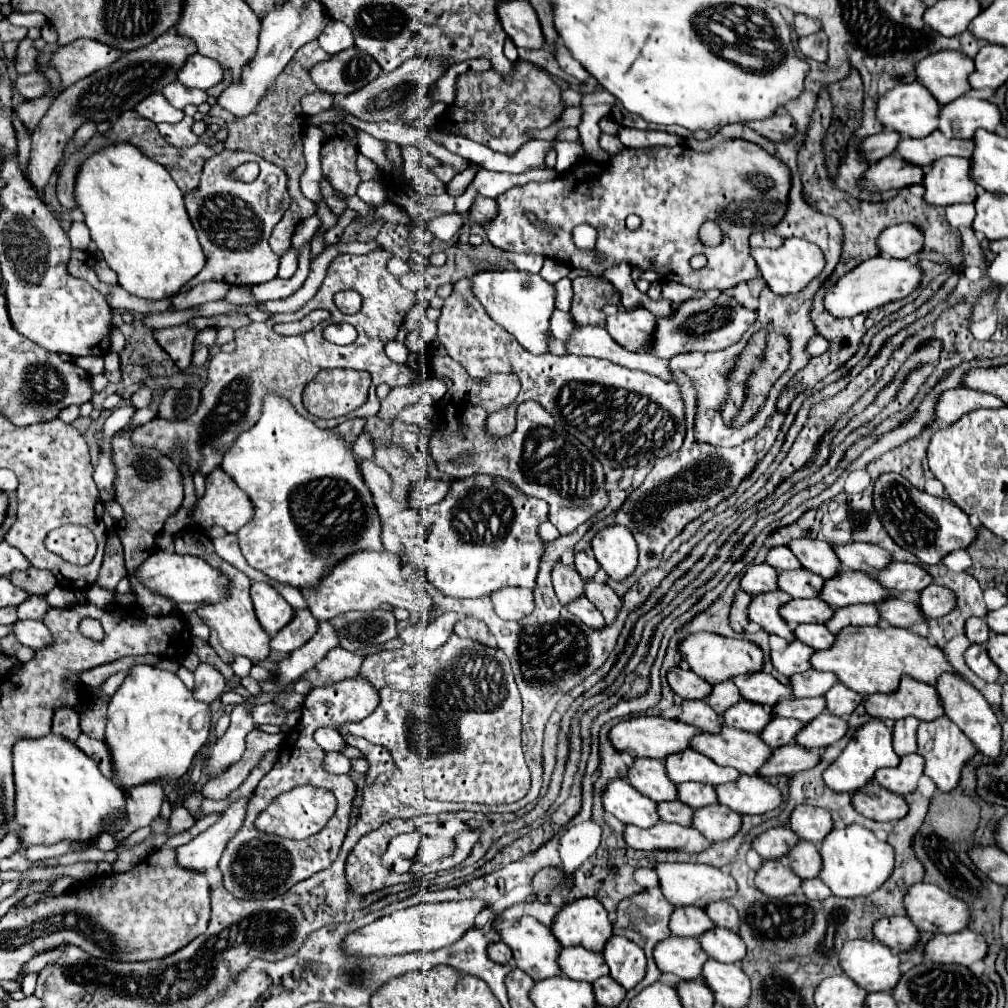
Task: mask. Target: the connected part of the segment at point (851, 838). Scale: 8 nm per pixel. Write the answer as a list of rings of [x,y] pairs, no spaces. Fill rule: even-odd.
[[[849,824],[841,830],[831,830],[827,838],[819,844],[819,854],[823,860],[819,878],[831,888],[835,896],[843,898],[871,894],[889,878],[893,866],[893,848],[887,842],[877,840],[871,830],[859,824]]]

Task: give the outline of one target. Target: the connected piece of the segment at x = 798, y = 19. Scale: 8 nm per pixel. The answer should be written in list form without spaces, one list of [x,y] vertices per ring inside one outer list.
[[[795,14],[795,18],[793,18],[793,28],[795,28],[797,36],[809,36],[809,34],[821,30],[821,26],[815,24],[813,18],[807,18],[805,14]]]

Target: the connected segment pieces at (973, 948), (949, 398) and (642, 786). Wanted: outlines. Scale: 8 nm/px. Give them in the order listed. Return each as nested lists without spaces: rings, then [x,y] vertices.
[[[961,930],[955,934],[933,934],[933,938],[923,946],[925,960],[937,964],[971,964],[987,954],[987,944],[981,934],[971,930]]]
[[[953,388],[945,390],[935,404],[935,420],[953,424],[963,414],[979,408],[1001,408],[1005,406],[997,396],[991,396],[987,392],[971,390],[971,388]]]
[[[635,758],[633,766],[627,768],[629,784],[653,802],[675,800],[675,784],[663,774],[663,762],[651,758]]]

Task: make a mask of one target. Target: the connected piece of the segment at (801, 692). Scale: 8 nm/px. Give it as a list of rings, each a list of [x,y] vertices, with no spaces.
[[[807,670],[803,674],[793,674],[789,678],[789,688],[795,698],[811,698],[811,696],[823,696],[825,690],[829,690],[835,682],[837,678],[831,672]]]

